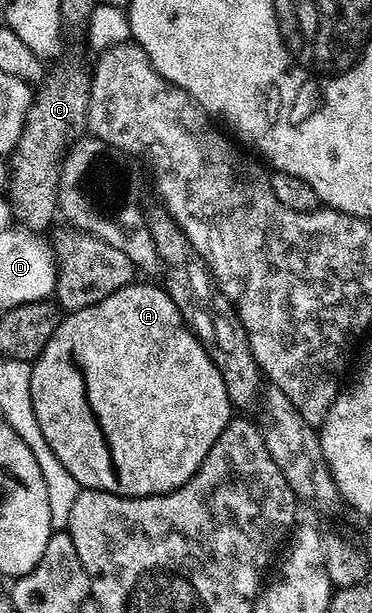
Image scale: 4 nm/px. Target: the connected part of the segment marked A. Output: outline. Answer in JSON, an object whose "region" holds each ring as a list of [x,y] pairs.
{"region":[[[133,281],[128,287],[117,289],[109,297],[97,301],[97,305],[89,305],[80,311],[64,314],[57,333],[49,337],[45,349],[39,354],[38,359],[34,360],[31,368],[33,413],[37,417],[37,425],[41,425],[41,433],[45,433],[45,441],[49,441],[61,465],[69,469],[69,473],[77,480],[80,488],[111,491],[115,495],[129,497],[164,495],[188,483],[205,461],[209,449],[213,449],[213,445],[219,440],[219,434],[226,429],[233,418],[233,406],[223,375],[211,360],[211,354],[203,347],[203,342],[183,322],[183,314],[179,312],[177,305],[162,286],[154,287],[151,283],[139,282]]]}

